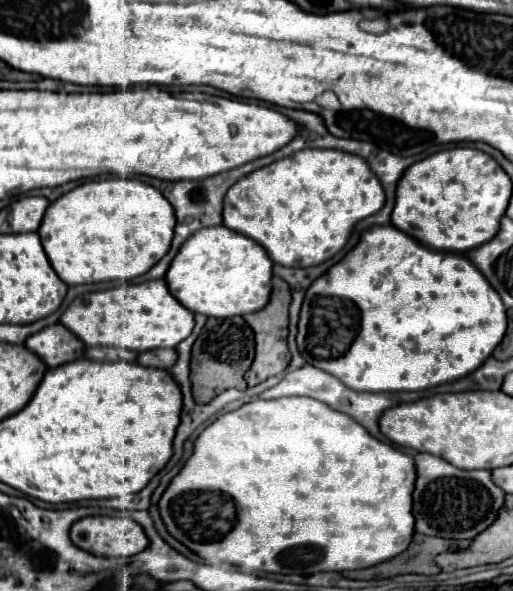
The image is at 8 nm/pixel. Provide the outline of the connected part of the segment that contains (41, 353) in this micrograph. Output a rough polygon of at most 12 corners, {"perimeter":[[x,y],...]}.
{"perimeter":[[62,324],[32,334],[24,346],[48,368],[84,356],[84,342]]}

